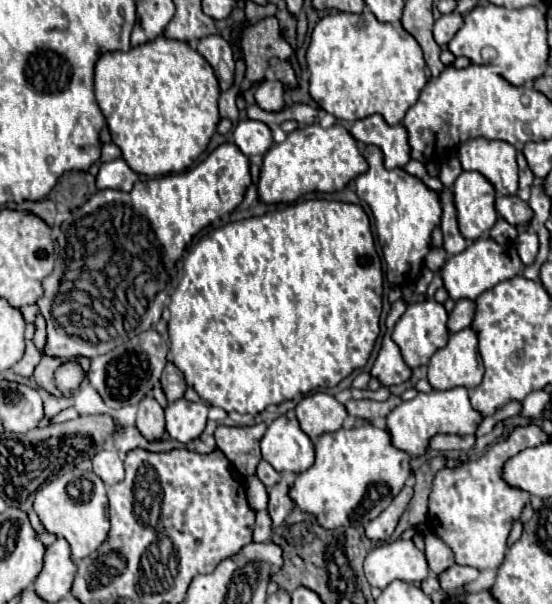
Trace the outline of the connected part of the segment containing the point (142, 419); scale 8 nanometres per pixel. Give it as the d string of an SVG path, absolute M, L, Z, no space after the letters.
M147 396L137 406L137 428L149 442L163 440L165 434L165 418L163 408L155 402L153 396Z

